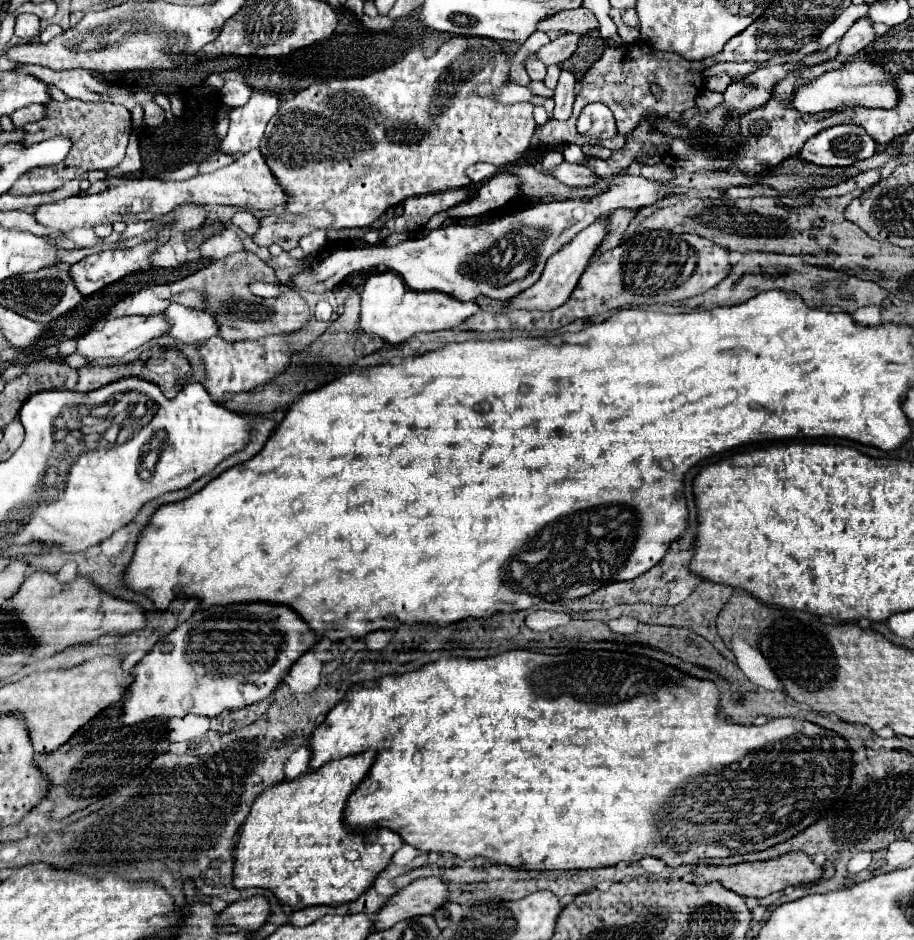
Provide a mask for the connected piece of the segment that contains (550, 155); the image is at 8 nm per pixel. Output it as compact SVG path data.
M555 150L547 151L541 162L543 172L545 172L545 170L549 170L549 168L553 168L553 166L557 166L557 164L561 164L563 160L564 158L562 153Z

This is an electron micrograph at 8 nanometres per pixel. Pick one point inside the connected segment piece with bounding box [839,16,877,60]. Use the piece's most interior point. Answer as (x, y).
(860, 36)

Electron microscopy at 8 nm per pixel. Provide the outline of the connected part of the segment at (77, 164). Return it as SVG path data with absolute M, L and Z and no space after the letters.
M69 98L67 102L51 102L47 118L23 126L25 138L23 144L39 144L51 136L71 136L71 152L67 154L67 160L63 160L57 166L51 168L33 168L31 172L25 172L9 190L15 196L21 194L37 194L37 192L51 192L59 186L63 186L67 180L81 178L91 168L113 168L117 166L127 148L127 140L131 134L131 112L119 104L91 104Z

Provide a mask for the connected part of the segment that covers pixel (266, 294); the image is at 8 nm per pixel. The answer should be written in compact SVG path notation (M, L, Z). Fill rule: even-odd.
M263 282L251 284L251 292L255 292L255 296L259 296L259 298L275 298L275 296L279 296L279 288L277 286L263 284Z

